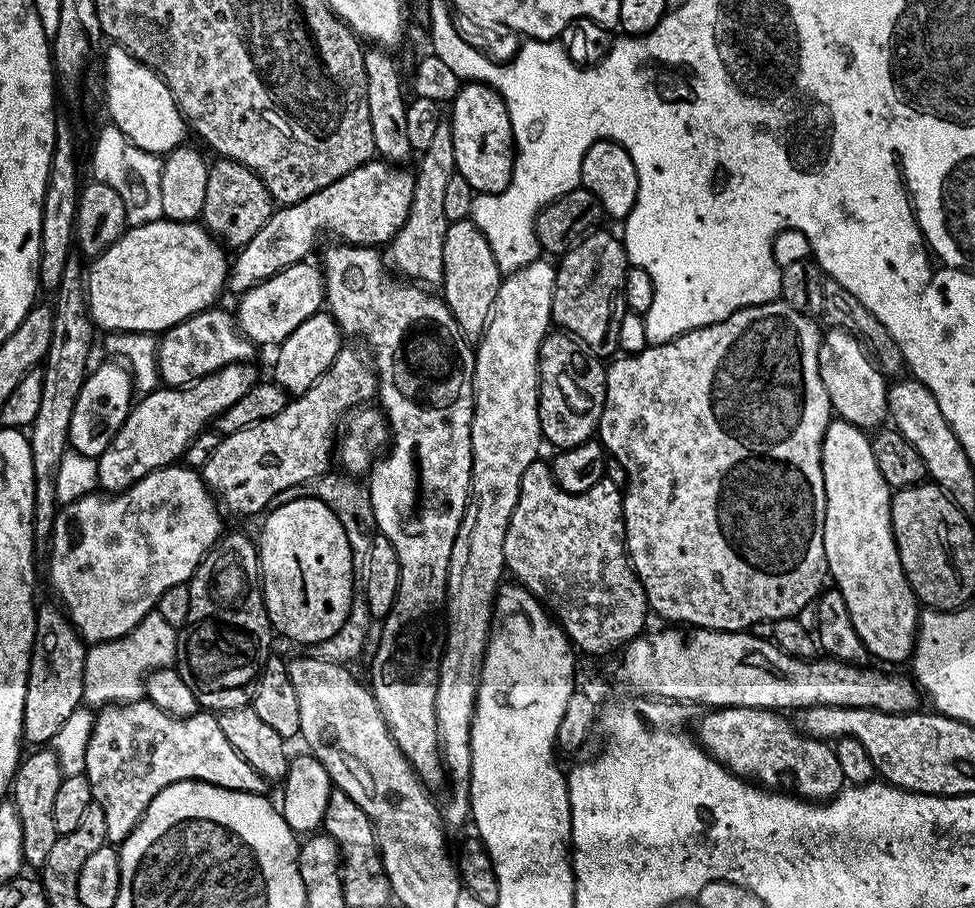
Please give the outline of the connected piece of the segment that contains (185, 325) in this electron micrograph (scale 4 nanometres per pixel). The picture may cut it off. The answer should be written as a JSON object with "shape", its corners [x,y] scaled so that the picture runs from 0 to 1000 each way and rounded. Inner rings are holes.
{"shape":[[[218,337],[212,344],[199,346],[167,367],[162,374],[160,393],[165,420],[172,425],[188,425],[206,419],[211,412],[231,405],[233,401],[257,398],[258,387],[261,380],[246,365],[239,345]]]}

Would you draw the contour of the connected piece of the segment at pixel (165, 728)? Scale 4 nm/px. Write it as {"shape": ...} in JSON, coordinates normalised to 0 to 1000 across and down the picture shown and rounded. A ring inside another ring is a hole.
{"shape":[[[150,769],[142,771],[133,771],[130,775],[113,775],[97,785],[96,804],[92,808],[92,822],[88,822],[88,844],[86,845],[86,854],[90,856],[92,866],[94,867],[94,879],[97,885],[105,888],[105,896],[109,896],[109,919],[111,920],[111,930],[122,932],[137,914],[137,910],[146,901],[146,896],[150,892],[150,888],[154,888],[154,883],[158,883],[160,878],[167,868],[174,866],[184,859],[210,859],[212,863],[219,866],[228,866],[236,870],[244,870],[245,872],[259,872],[266,877],[272,876],[277,868],[276,860],[269,857],[269,852],[265,852],[265,848],[261,848],[261,844],[256,844],[256,839],[252,839],[252,835],[248,835],[248,830],[244,830],[244,826],[240,826],[240,822],[236,822],[236,816],[232,813],[232,808],[228,808],[228,800],[225,792],[218,785],[212,782],[202,783],[200,789],[192,789],[184,793],[174,786],[170,786],[162,778],[158,778]]]}

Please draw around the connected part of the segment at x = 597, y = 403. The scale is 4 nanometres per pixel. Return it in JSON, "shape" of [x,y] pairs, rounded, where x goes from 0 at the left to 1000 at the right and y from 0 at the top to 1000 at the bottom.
{"shape":[[[577,363],[563,365],[554,382],[554,437],[552,438],[552,465],[554,479],[567,489],[567,494],[577,496],[600,489],[608,483],[615,470],[617,452],[622,443],[622,405],[616,393],[607,391],[589,370]]]}

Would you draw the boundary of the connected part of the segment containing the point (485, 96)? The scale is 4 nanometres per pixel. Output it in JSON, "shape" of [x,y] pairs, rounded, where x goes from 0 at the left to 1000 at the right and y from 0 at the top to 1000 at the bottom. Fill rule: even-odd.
{"shape":[[[480,90],[462,113],[468,188],[482,200],[485,213],[504,214],[519,209],[527,184],[525,135],[519,112],[504,93]]]}

